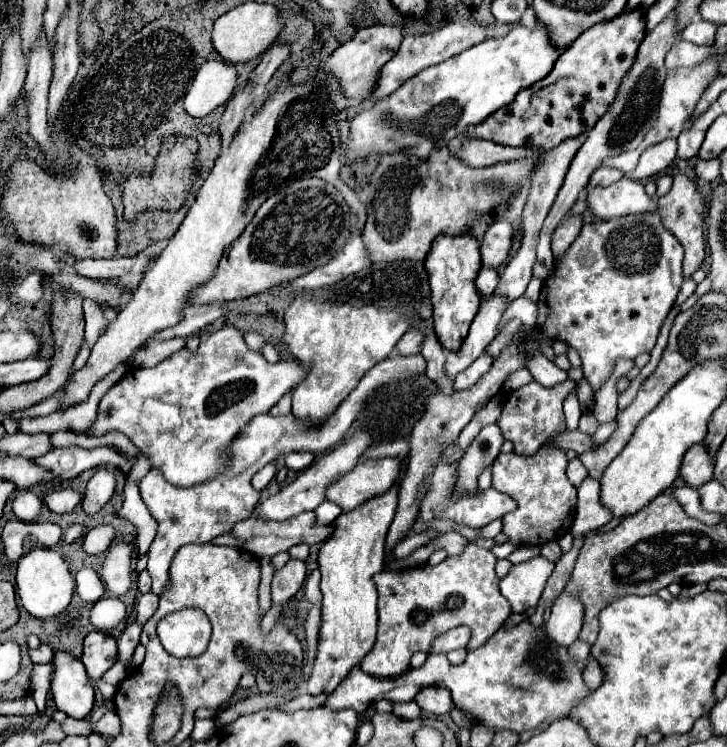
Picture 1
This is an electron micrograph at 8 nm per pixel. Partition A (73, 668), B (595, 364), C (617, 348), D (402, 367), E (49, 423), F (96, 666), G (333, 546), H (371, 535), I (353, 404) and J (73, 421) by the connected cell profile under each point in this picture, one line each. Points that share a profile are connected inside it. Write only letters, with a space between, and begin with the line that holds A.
A
B C
D I
E J
F
G H

